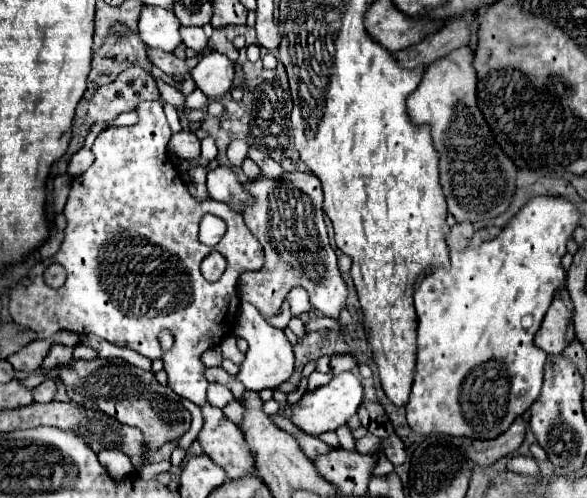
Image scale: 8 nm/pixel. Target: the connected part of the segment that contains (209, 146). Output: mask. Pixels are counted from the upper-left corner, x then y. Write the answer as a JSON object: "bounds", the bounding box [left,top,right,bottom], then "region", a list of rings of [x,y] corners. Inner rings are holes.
{"bounds":[191,137,217,165],"region":[[[207,137],[207,139],[201,141],[201,155],[199,155],[199,159],[195,159],[195,161],[191,161],[191,163],[193,163],[193,165],[209,165],[215,157],[217,157],[215,141],[213,141],[211,137]]]}

